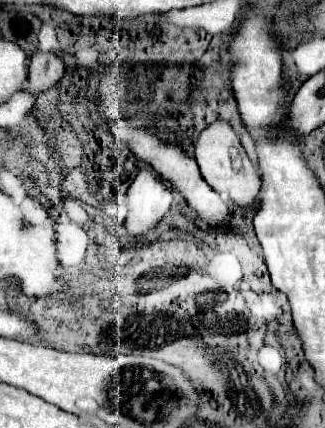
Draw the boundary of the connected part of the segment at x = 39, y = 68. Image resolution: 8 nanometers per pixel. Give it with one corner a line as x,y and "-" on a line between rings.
36,49
30,59
30,75
26,91
46,91
64,77
66,63
54,51

